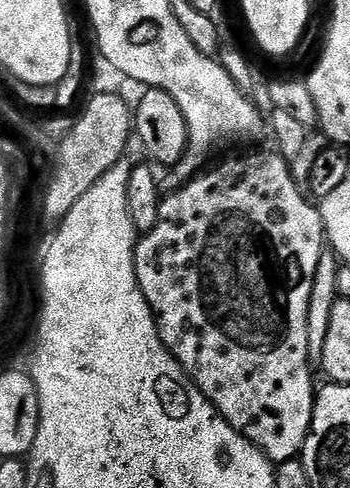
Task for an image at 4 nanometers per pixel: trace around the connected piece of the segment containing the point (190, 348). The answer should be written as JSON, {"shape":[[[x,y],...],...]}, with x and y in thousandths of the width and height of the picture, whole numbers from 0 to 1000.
{"shape":[[[777,309],[760,322],[666,322],[614,340],[600,355],[583,355],[520,377],[509,395],[486,404],[480,398],[454,424],[454,449],[443,465],[426,477],[400,480],[380,516],[391,578],[449,652],[449,676],[463,703],[483,713],[486,727],[514,744],[534,770],[563,787],[563,799],[620,836],[620,846],[686,895],[703,895],[771,945],[831,945],[871,916],[900,836],[900,756],[880,732],[880,637],[889,588],[900,580],[900,547],[911,547],[911,531],[934,502],[917,430],[860,398],[863,381],[840,367],[823,334],[791,309]]]}

